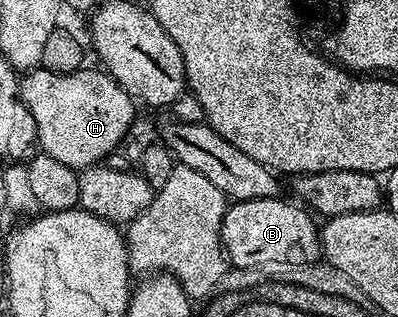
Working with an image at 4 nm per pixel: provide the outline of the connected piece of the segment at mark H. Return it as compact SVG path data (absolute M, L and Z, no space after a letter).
M83 67L76 73L32 69L21 78L20 92L26 110L36 119L38 149L77 171L105 162L134 125L134 98L98 67Z

